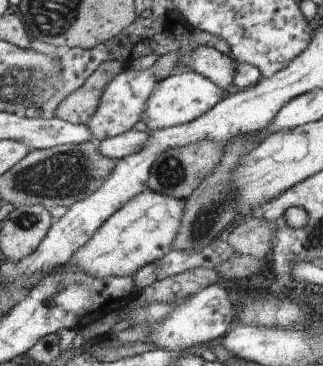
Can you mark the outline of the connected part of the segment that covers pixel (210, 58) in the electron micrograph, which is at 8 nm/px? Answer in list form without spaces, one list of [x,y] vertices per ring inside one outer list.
[[[200,46],[192,53],[192,70],[215,82],[220,89],[234,90],[236,62],[213,47]]]

